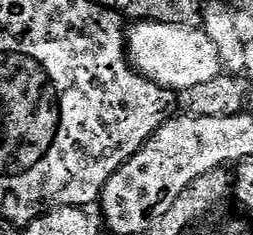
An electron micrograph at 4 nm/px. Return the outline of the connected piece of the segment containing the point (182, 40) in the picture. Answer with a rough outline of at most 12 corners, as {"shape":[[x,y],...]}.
{"shape":[[136,22],[133,68],[179,94],[221,75],[203,27]]}

